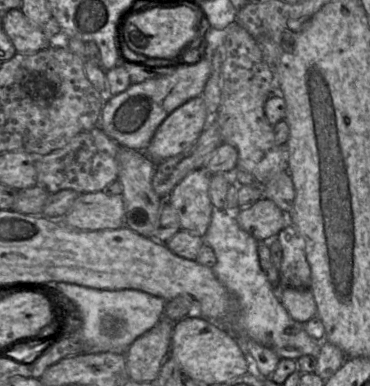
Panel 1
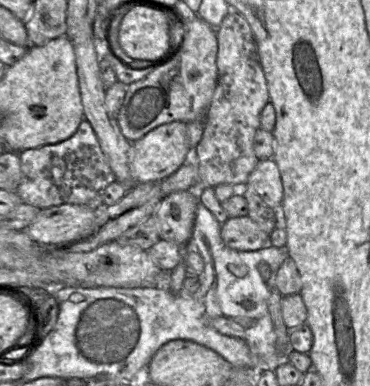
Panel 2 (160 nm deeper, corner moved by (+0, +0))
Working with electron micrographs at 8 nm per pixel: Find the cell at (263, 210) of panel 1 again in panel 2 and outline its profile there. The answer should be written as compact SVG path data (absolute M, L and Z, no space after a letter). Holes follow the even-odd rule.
M248 215L229 218L222 224L221 237L229 248L238 251L256 251L270 243L270 234Z

